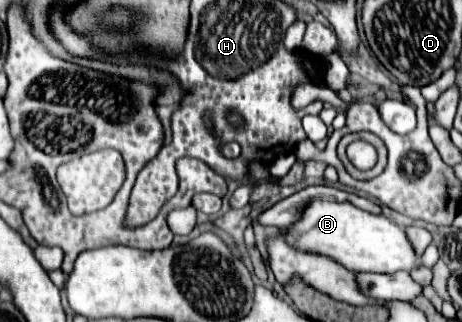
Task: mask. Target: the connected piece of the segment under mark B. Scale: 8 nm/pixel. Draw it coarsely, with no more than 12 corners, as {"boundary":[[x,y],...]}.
{"boundary":[[315,200],[285,230],[351,272],[421,266],[399,224]]}

